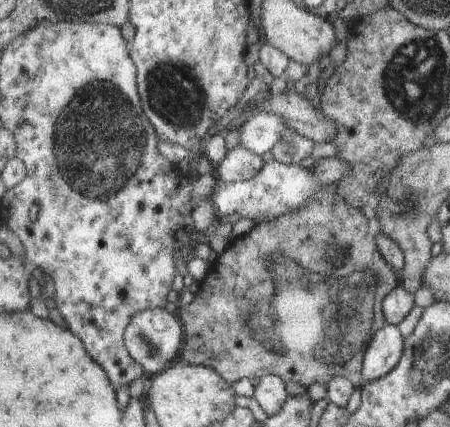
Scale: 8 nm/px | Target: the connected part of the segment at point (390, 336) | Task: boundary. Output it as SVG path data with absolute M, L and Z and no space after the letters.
M386 324L366 344L360 374L364 382L376 381L394 370L403 350L403 337L398 325Z

